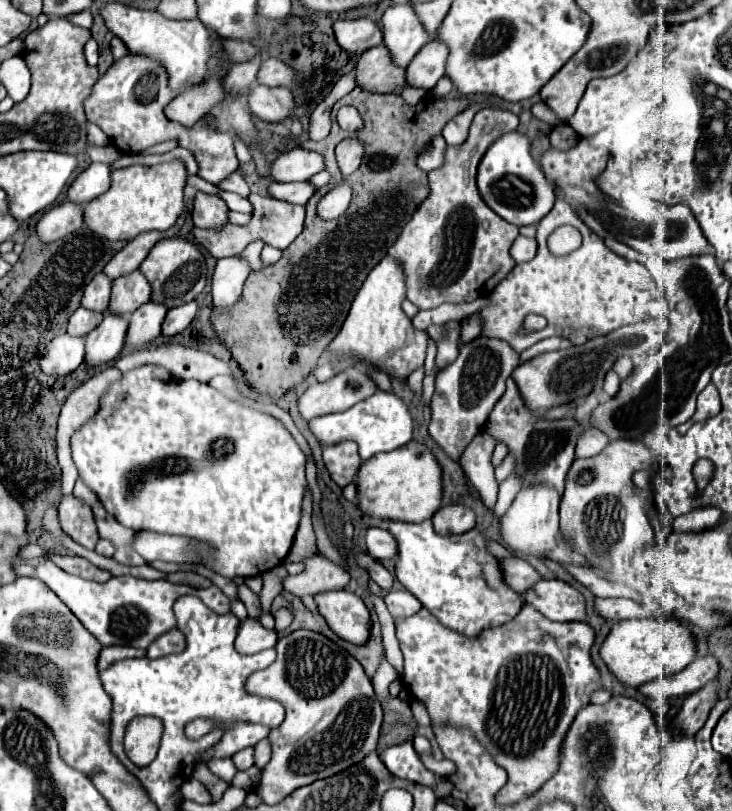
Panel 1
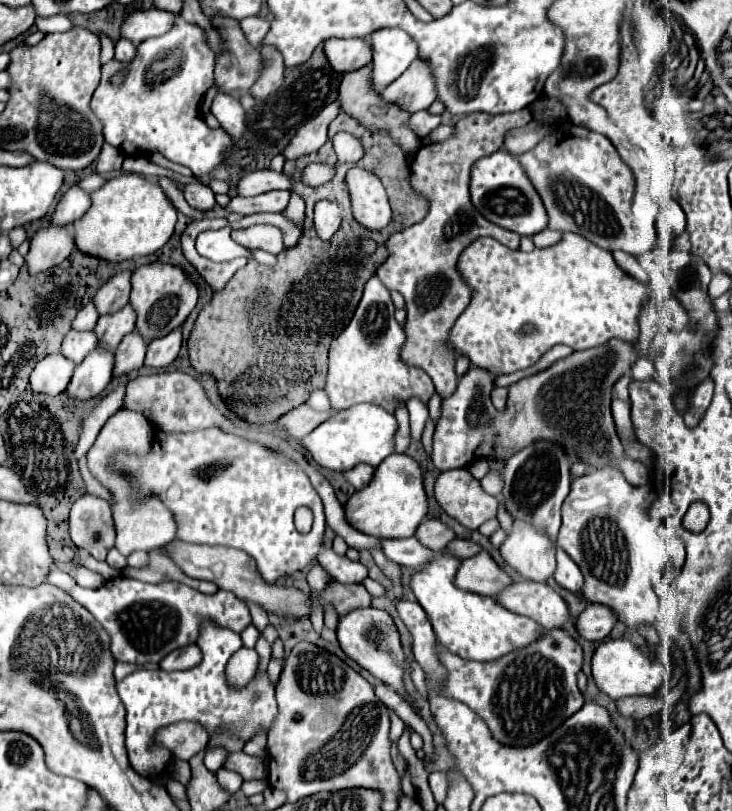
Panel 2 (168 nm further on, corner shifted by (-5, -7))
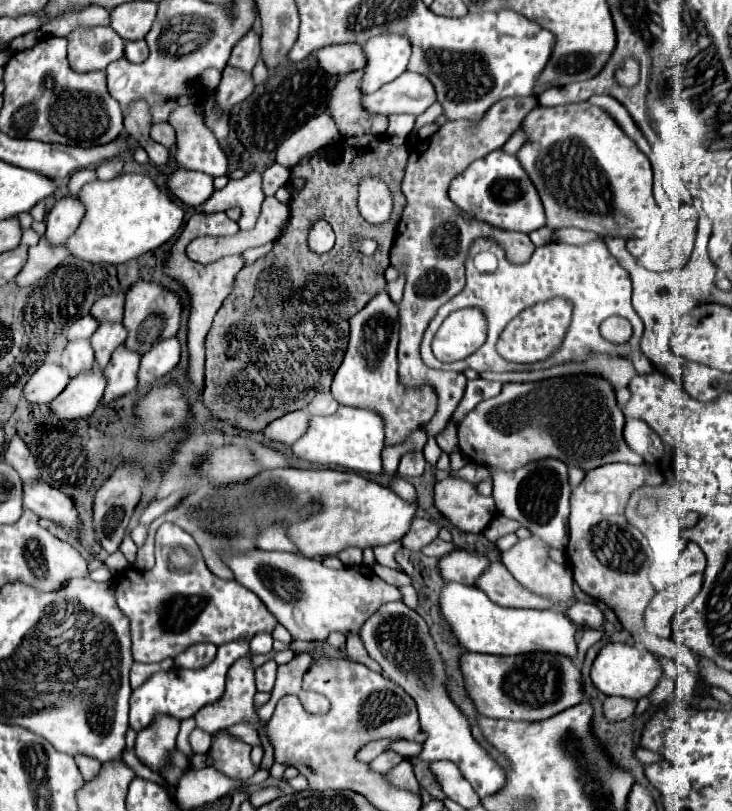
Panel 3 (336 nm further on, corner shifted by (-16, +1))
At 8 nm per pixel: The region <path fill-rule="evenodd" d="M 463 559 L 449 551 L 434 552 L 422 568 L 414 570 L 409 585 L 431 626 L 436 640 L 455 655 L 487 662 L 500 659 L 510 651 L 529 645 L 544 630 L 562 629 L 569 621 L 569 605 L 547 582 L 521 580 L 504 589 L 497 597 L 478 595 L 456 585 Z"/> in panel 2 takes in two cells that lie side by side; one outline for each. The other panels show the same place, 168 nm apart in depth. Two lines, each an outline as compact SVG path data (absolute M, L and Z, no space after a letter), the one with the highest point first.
M449 551L434 552L422 568L414 570L409 585L431 626L436 640L455 655L469 660L487 662L500 659L510 651L529 645L541 636L544 629L533 619L512 613L493 597L465 591L456 585L456 576L463 559Z
M521 580L494 598L503 607L533 619L544 630L562 629L569 621L569 605L547 582Z

